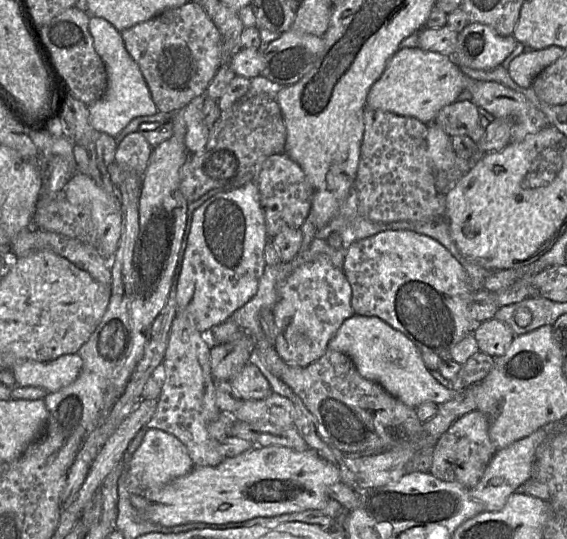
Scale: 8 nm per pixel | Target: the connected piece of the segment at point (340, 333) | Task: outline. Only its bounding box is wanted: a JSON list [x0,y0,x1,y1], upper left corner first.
[328,315,458,408]

